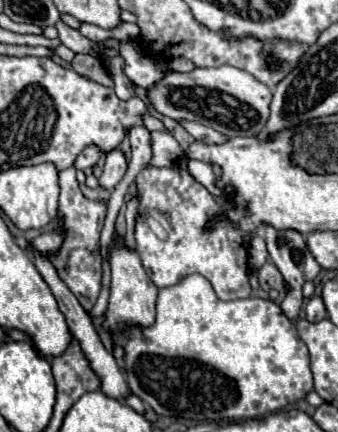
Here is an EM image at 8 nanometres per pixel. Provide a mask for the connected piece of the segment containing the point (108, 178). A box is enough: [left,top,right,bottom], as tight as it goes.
[98,149,126,189]

